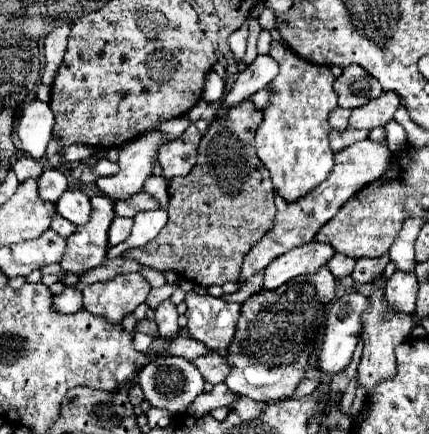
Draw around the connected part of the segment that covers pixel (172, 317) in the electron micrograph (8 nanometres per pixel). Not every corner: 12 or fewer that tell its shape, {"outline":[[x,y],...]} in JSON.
{"outline":[[164,301],[156,307],[158,331],[178,331],[176,305]]}

